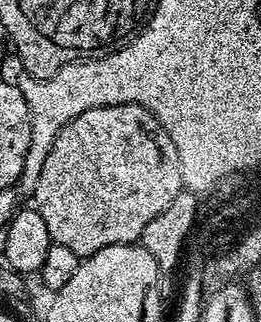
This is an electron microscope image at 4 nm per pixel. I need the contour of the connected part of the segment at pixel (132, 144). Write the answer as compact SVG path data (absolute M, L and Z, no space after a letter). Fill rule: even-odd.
M129 102L80 112L62 129L48 152L48 160L44 160L40 180L36 180L32 206L48 224L51 243L64 244L81 260L100 252L100 248L137 243L148 223L156 220L183 190L180 156L176 156L172 136L164 132L150 110Z

